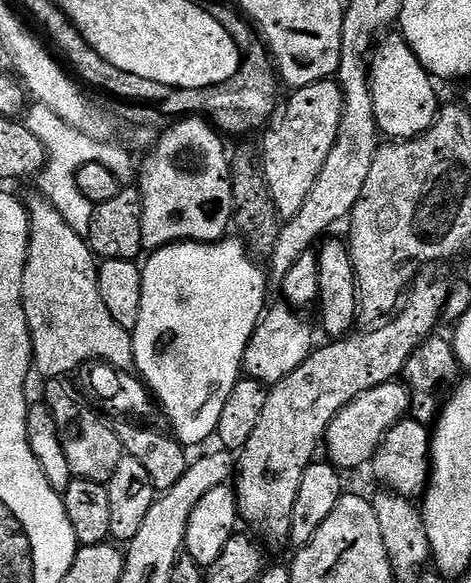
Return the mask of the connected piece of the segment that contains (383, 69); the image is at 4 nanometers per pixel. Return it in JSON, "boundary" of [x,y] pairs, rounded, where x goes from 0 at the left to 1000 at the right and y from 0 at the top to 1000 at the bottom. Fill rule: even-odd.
{"boundary":[[[822,60],[798,75],[783,106],[792,197],[815,237],[873,242],[919,218],[936,172],[924,161],[926,141],[864,79],[854,60]],[[924,144],[924,146],[921,146]]]}

